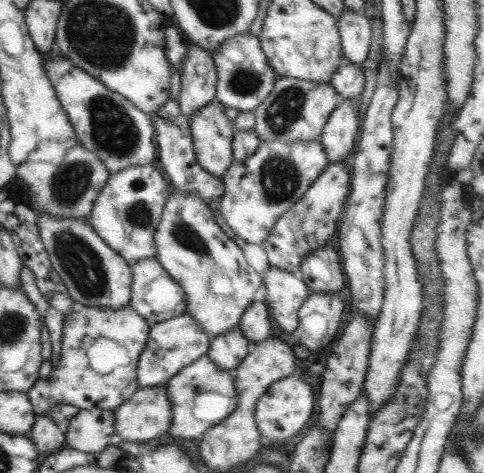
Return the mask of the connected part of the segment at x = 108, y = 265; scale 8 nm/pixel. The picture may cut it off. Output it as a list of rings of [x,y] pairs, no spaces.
[[[36,212],[41,240],[55,272],[61,277],[73,300],[84,306],[123,308],[130,304],[132,270],[86,219],[59,218]]]

